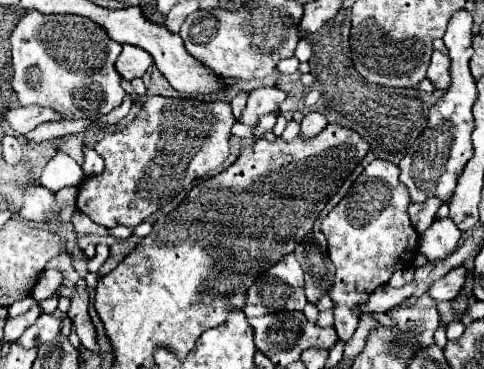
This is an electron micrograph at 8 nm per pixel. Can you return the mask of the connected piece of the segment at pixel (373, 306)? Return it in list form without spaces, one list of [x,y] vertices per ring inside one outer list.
[[[410,283],[402,289],[394,289],[390,285],[384,285],[384,287],[378,287],[372,295],[370,295],[370,301],[366,303],[366,307],[362,309],[362,313],[384,313],[388,309],[394,309],[404,297],[408,297],[410,293],[414,293],[416,285]]]

